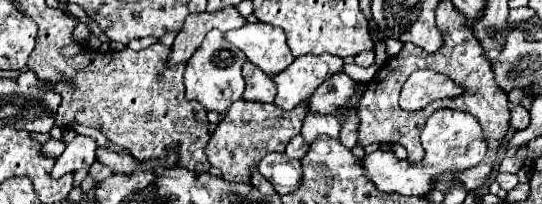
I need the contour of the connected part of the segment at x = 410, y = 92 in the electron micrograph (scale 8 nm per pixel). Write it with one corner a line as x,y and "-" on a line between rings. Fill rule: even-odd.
414,71
402,87
400,93
400,107
404,111
420,111
432,101
458,97
462,95
464,87
454,83
450,77
434,71

